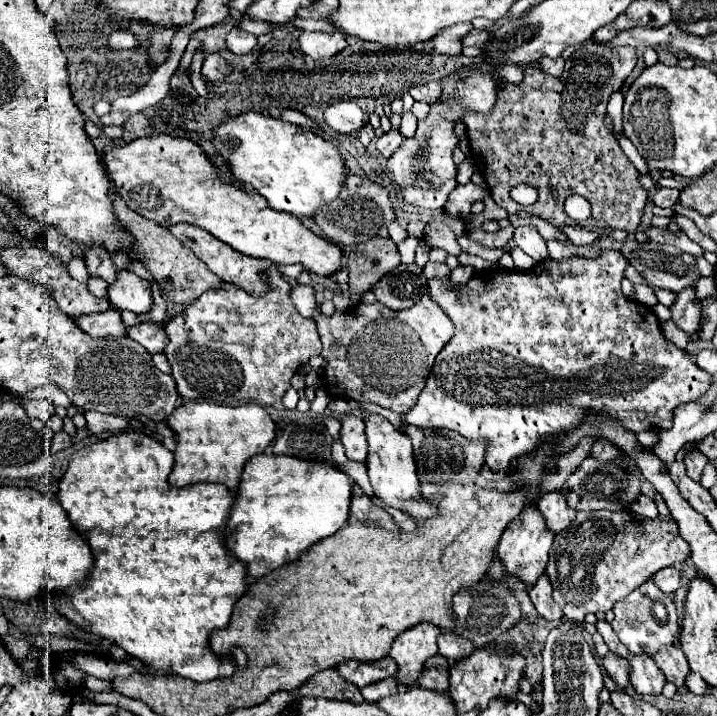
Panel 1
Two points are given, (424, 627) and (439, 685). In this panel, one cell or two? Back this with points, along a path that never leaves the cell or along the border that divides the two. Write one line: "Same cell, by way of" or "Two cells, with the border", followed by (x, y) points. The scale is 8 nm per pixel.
Two cells, with the border (416, 685), (417, 678), (424, 672), (424, 669), (426, 668), (427, 660), (429, 658), (432, 658), (436, 653), (438, 653)

